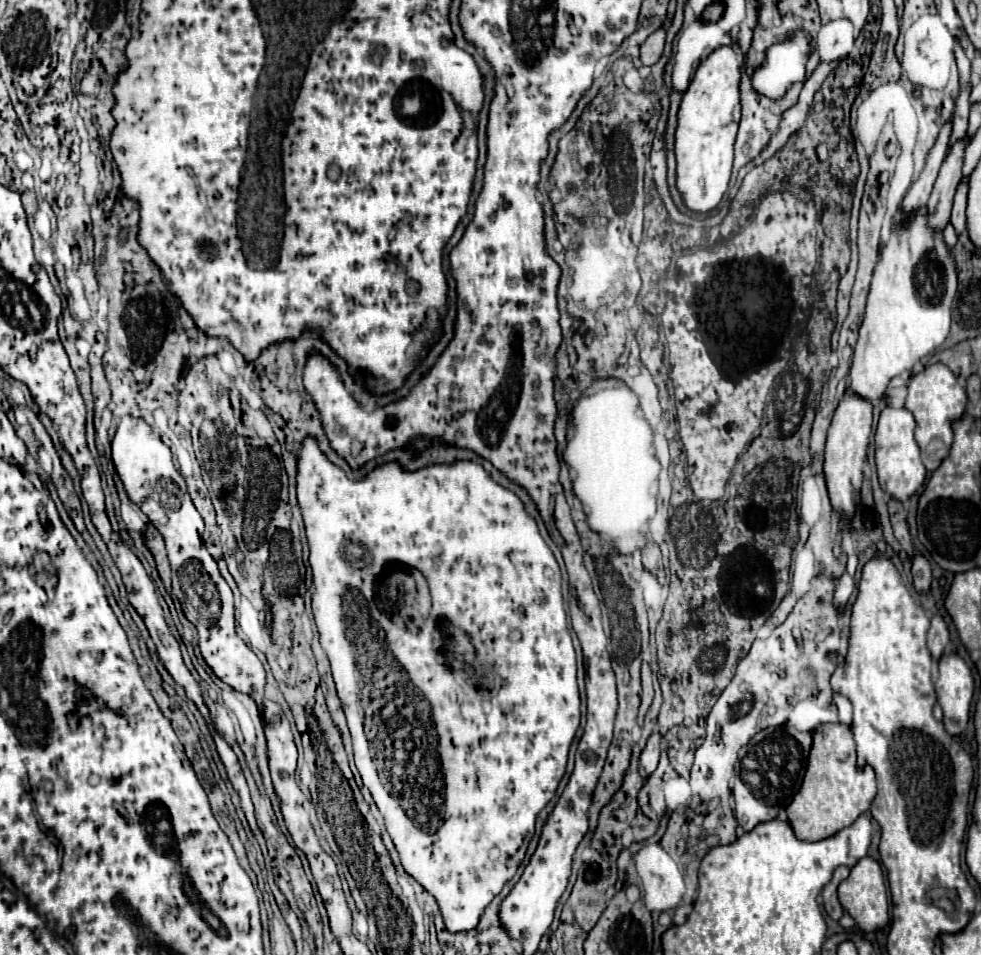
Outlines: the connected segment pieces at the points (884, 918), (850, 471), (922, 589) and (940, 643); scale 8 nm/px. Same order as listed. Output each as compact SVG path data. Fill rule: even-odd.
M863 857L853 869L851 875L839 885L839 901L845 911L857 921L857 927L863 931L877 931L889 923L889 901L887 887L881 865L873 857Z
M855 393L843 395L833 415L825 447L825 479L831 503L839 511L839 515L845 517L853 515L855 503L859 503L859 487L863 479L863 463L869 447L871 429L873 429L873 403Z
M919 553L915 555L911 573L913 573L915 591L919 595L925 595L929 591L929 587L931 587L931 567L929 567L929 563L927 563L927 559L923 555L919 555Z
M933 615L931 629L927 631L927 647L933 659L939 659L945 653L947 643L949 643L949 627L941 615Z

